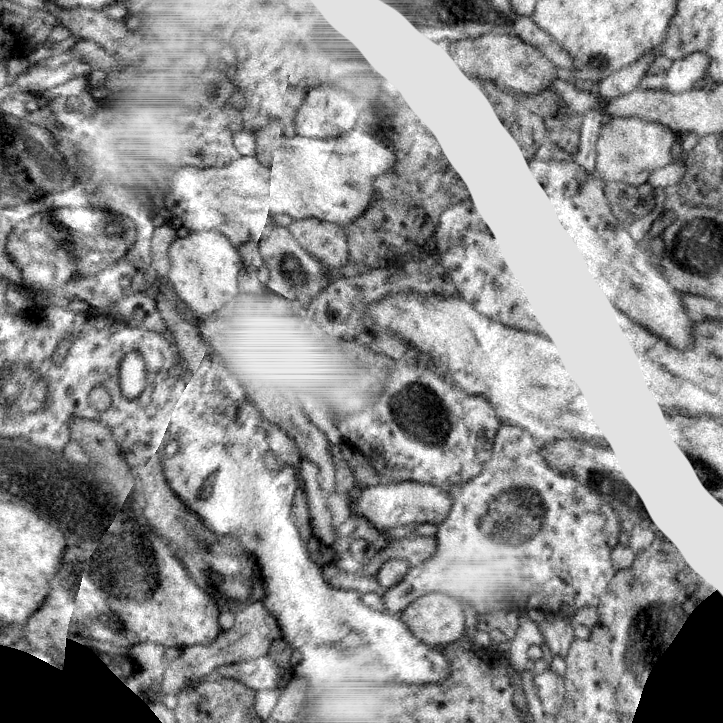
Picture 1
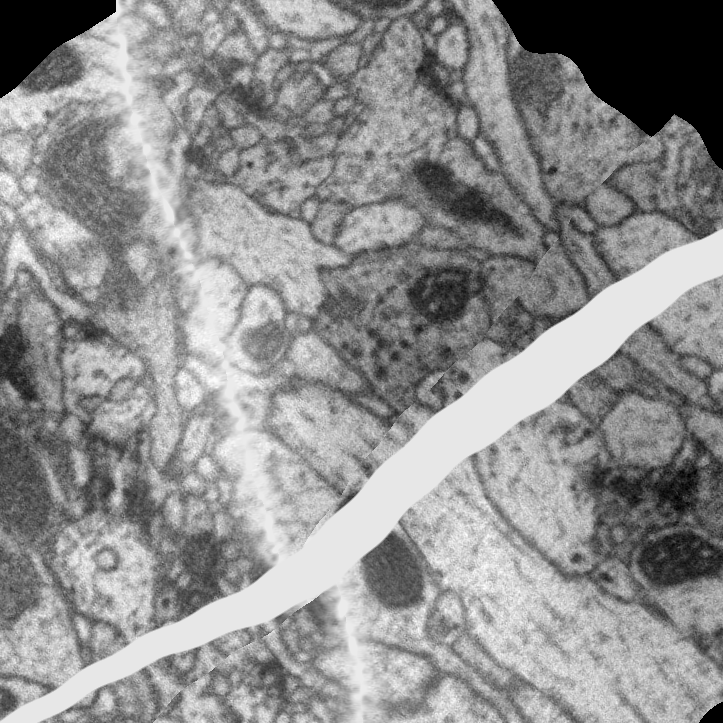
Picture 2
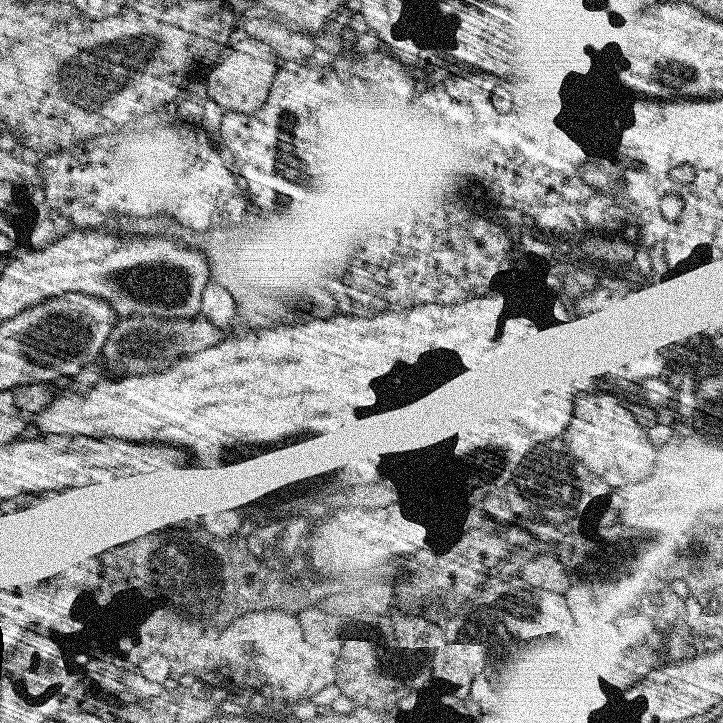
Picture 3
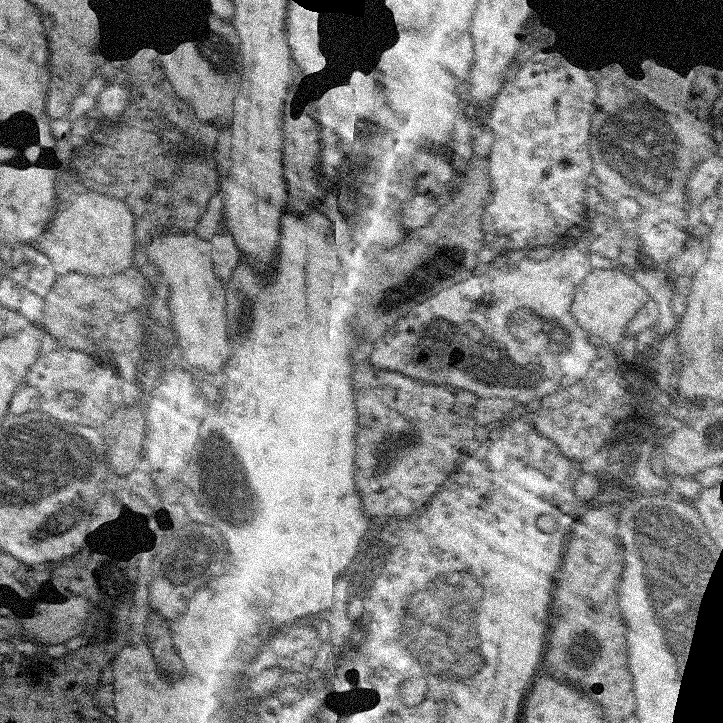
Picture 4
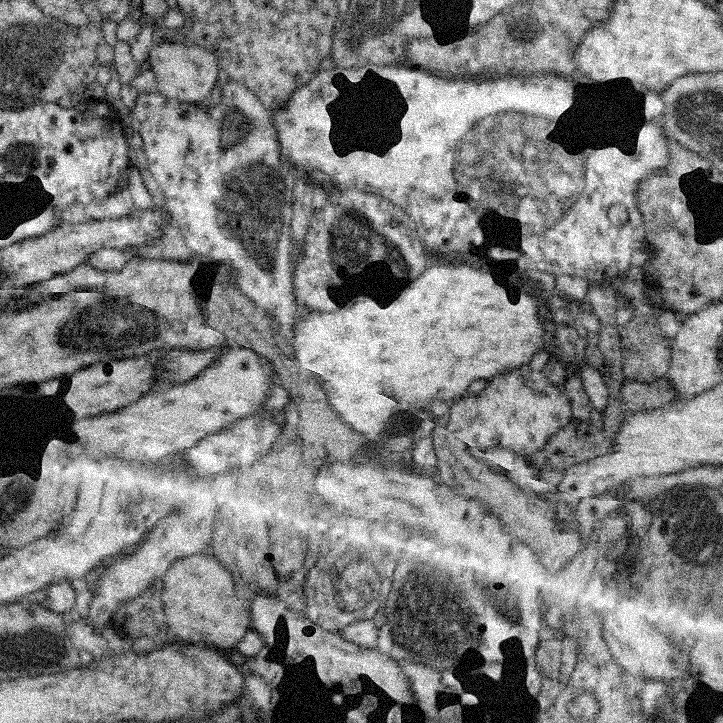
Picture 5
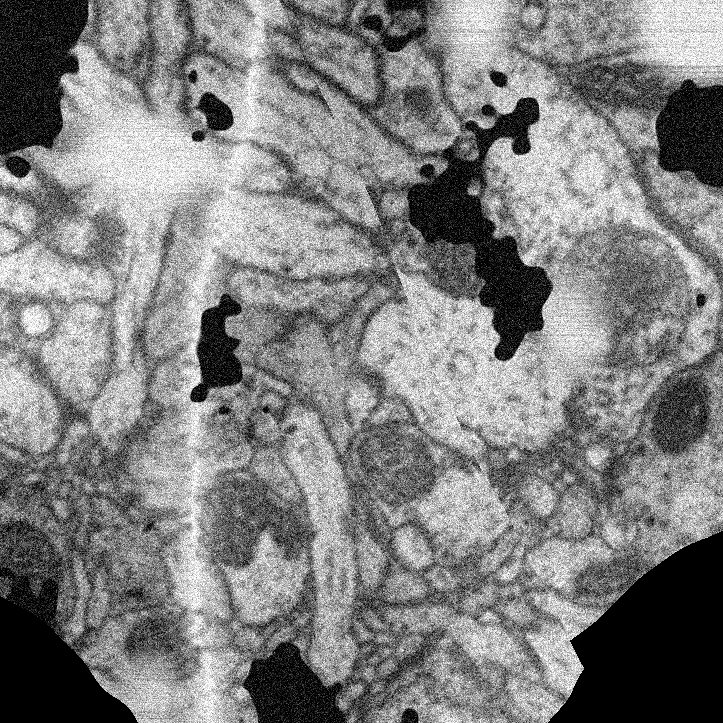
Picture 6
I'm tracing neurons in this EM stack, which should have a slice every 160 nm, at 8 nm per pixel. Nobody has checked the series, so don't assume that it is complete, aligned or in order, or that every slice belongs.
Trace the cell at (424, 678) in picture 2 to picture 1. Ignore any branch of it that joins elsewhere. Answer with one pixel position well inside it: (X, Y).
(413, 501)

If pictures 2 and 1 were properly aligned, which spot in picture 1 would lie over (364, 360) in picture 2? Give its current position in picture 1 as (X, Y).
(371, 222)

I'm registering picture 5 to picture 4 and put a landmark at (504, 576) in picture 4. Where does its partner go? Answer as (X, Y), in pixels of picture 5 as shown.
(461, 122)

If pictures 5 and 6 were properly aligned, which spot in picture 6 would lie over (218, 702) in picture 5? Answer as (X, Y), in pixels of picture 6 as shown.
(20, 424)

